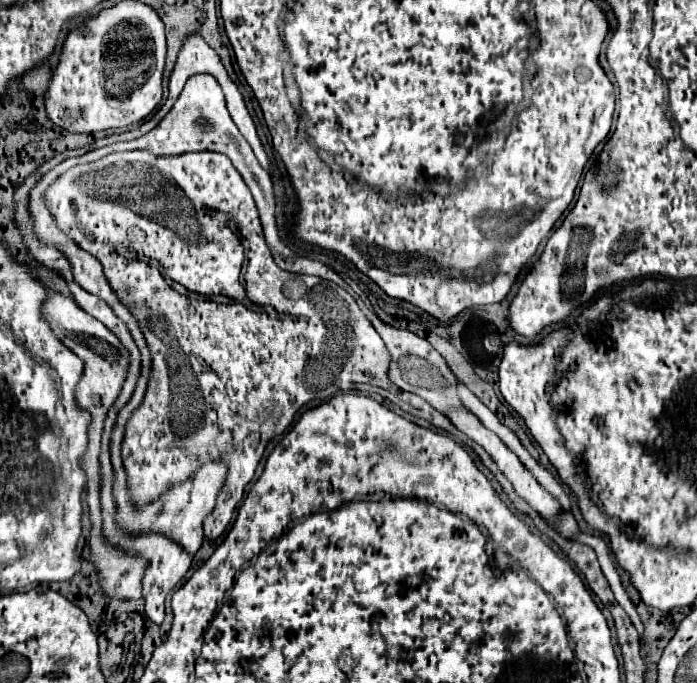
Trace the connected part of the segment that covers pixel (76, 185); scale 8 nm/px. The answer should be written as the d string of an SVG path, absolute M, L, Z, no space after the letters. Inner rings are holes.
M139 149L111 153L99 161L75 165L57 177L57 181L45 191L45 203L49 213L55 217L57 227L83 251L101 261L111 289L137 319L151 351L147 391L143 403L131 413L121 443L121 459L127 471L127 489L133 505L143 507L155 503L171 485L187 481L195 469L209 461L223 459L227 461L227 479L223 489L217 493L213 511L203 521L205 537L217 539L227 529L237 503L243 499L245 485L253 479L265 445L293 423L295 413L305 403L333 397L339 391L345 391L349 383L369 383L395 391L387 377L391 355L355 299L331 281L311 275L293 275L275 265L263 237L251 191L229 157L213 151L169 157ZM229 221L233 221L243 239L249 241L245 287L239 279L244 249L235 249L241 241L237 241L237 235L229 231ZM187 285L197 285L195 293L203 293L203 297L195 297L195 293L179 293L179 289L175 289L187 289ZM245 297L249 297L257 307L271 305L285 317L277 317L277 313L269 315L263 309L251 309L243 303ZM207 315L213 319L213 325L203 325ZM181 358L191 359L191 363L179 363ZM253 431L261 435L257 445L259 459L243 459L243 441Z

